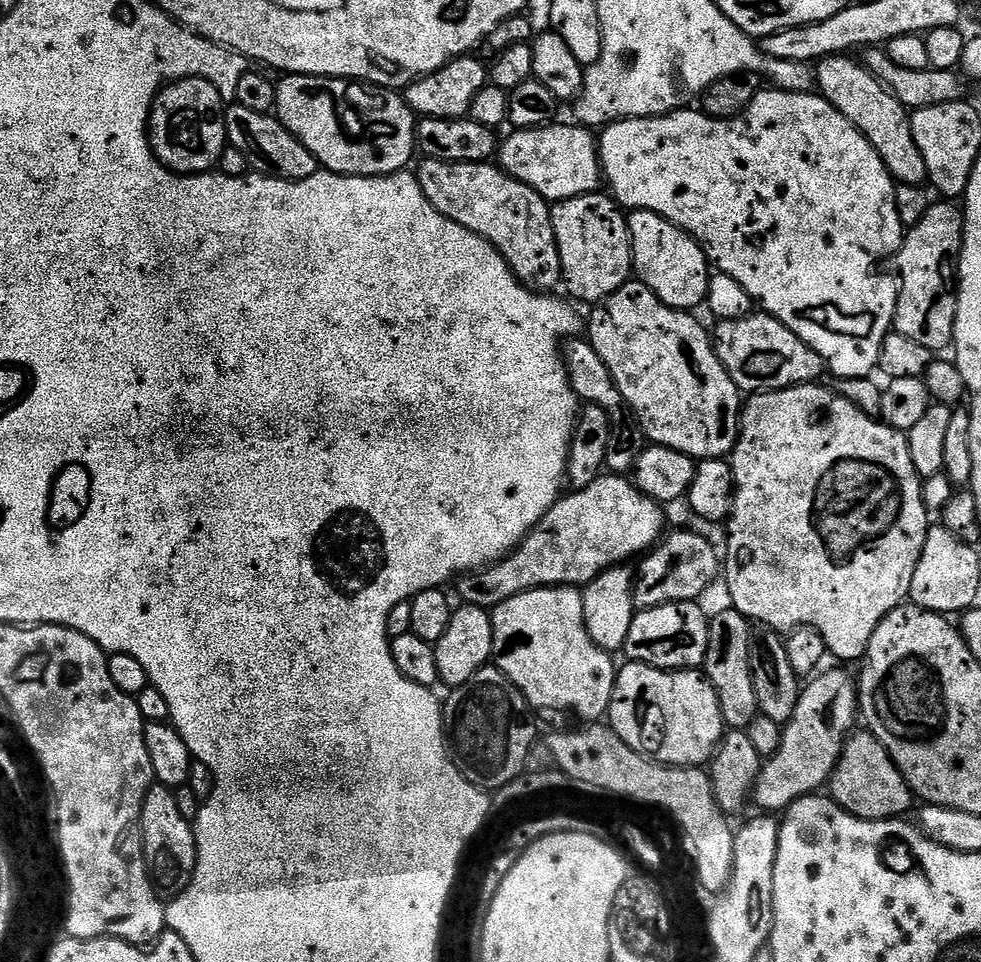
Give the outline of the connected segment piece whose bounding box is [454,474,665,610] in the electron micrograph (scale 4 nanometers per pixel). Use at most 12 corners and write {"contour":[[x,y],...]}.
{"contour":[[627,475],[561,495],[511,554],[461,575],[491,610],[586,586],[655,548],[657,501]]}

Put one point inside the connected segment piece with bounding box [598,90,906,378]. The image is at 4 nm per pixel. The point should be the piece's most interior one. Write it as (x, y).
(789, 198)

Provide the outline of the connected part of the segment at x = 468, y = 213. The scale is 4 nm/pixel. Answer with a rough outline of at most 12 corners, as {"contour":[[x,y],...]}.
{"contour":[[419,161],[422,194],[533,292],[561,287],[552,209],[495,163]]}

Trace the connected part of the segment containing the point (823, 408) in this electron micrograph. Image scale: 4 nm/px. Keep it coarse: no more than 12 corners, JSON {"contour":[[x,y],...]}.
{"contour":[[752,394],[722,584],[859,661],[930,511],[907,435]]}

